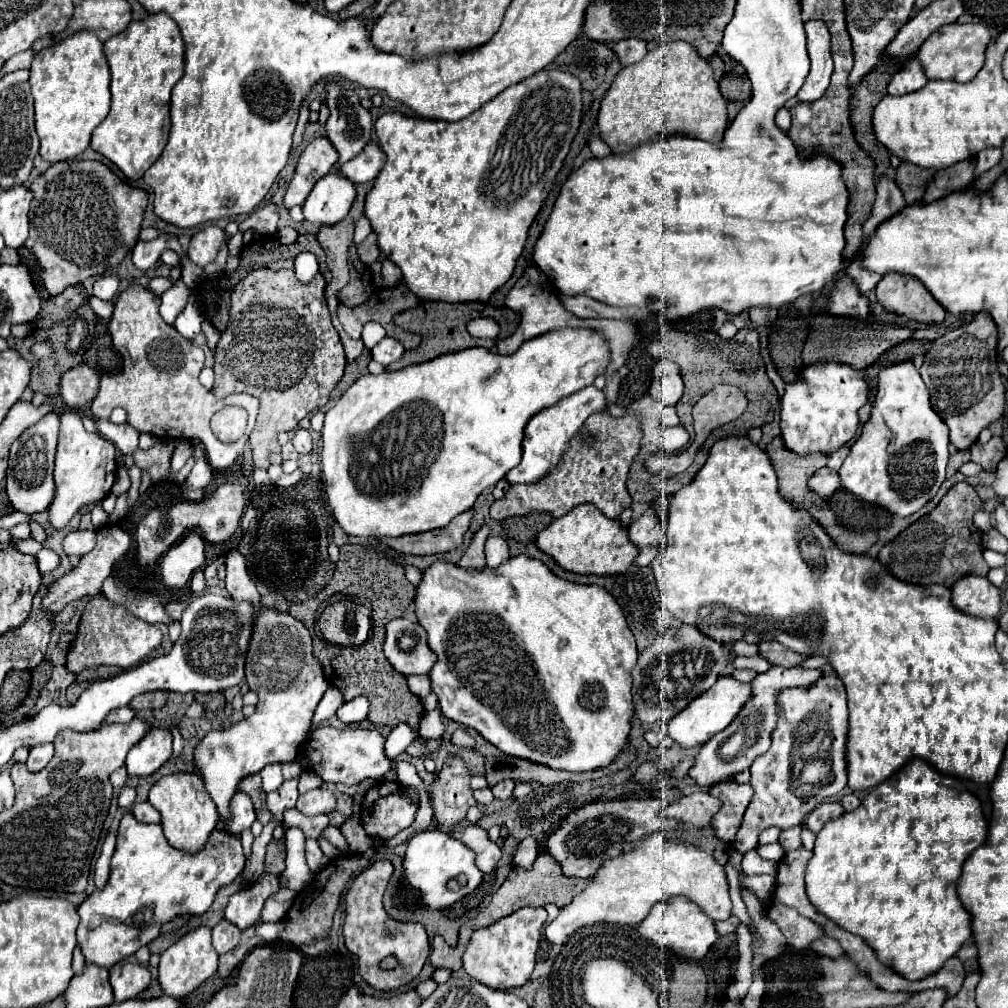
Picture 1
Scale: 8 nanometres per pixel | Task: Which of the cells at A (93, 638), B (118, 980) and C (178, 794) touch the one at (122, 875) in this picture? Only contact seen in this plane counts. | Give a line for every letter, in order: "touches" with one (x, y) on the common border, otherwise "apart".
A: apart
B: touches (121, 962)
C: touches (181, 849)

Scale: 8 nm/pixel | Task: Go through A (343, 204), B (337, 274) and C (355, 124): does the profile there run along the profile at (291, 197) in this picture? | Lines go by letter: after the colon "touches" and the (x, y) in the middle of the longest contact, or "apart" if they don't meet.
A: touches (314, 185)
B: apart
C: touches (333, 146)

